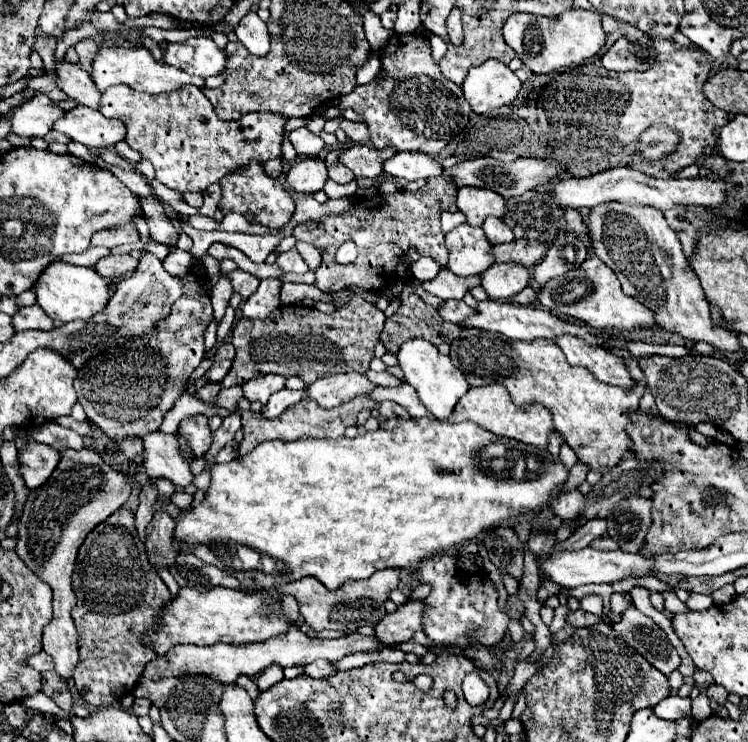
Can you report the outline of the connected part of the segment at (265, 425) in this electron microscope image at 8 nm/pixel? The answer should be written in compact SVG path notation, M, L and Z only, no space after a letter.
M358 396L346 404L340 404L334 408L322 408L310 398L306 398L298 406L290 406L276 418L264 418L260 412L250 412L250 410L240 412L242 430L244 430L244 440L240 442L240 456L254 450L260 442L272 440L272 438L282 438L282 440L296 440L302 436L310 436L310 438L336 438L338 436L340 438L344 436L344 430L348 426L356 426L356 416L366 406L378 406L378 404L370 396Z

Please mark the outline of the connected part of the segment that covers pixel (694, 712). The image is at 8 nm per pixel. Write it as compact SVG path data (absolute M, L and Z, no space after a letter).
M700 693L699 696L692 700L691 716L695 720L704 720L712 715L709 698L706 694Z

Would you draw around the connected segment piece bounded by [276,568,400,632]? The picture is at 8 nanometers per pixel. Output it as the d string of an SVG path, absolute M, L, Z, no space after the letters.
M386 568L380 570L376 574L372 574L368 580L350 580L344 582L338 590L330 592L326 590L326 586L322 582L318 582L316 578L302 578L284 586L278 586L276 592L278 594L292 594L300 606L300 616L304 618L304 622L314 630L314 632L322 632L322 630L356 630L360 626L376 626L386 610L384 610L384 602L388 600L390 592L398 586L398 576L400 570L396 568Z

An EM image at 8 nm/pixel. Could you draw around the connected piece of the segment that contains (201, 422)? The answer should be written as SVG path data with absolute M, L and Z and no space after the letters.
M192 416L186 418L184 422L180 422L180 436L184 436L188 440L188 446L192 448L192 452L196 456L204 456L206 450L212 444L212 432L208 426L208 418L206 416Z

